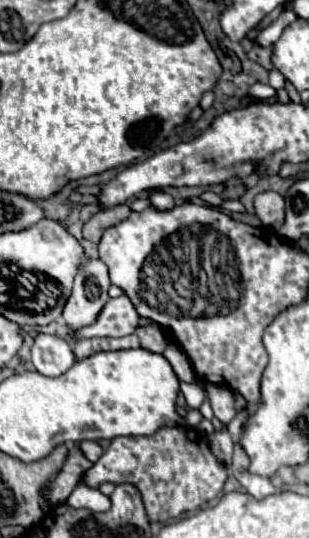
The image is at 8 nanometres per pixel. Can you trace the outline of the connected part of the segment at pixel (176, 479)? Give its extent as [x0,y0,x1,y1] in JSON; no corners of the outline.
[82,428,228,522]

